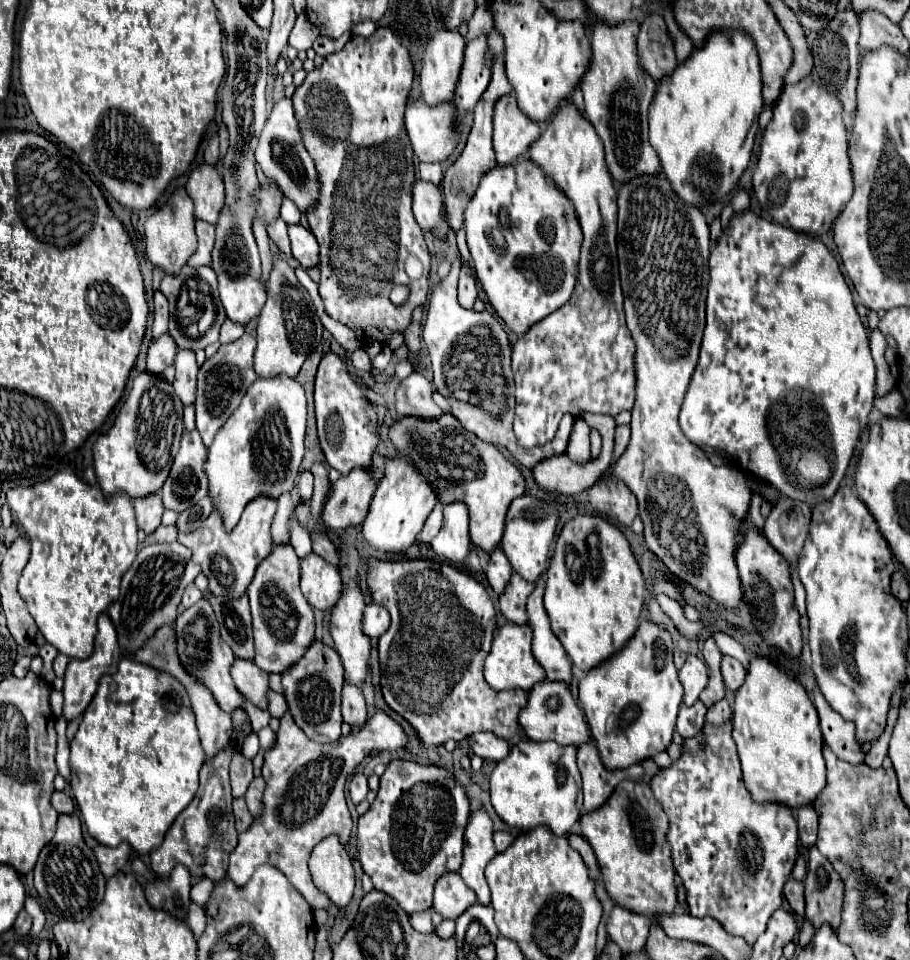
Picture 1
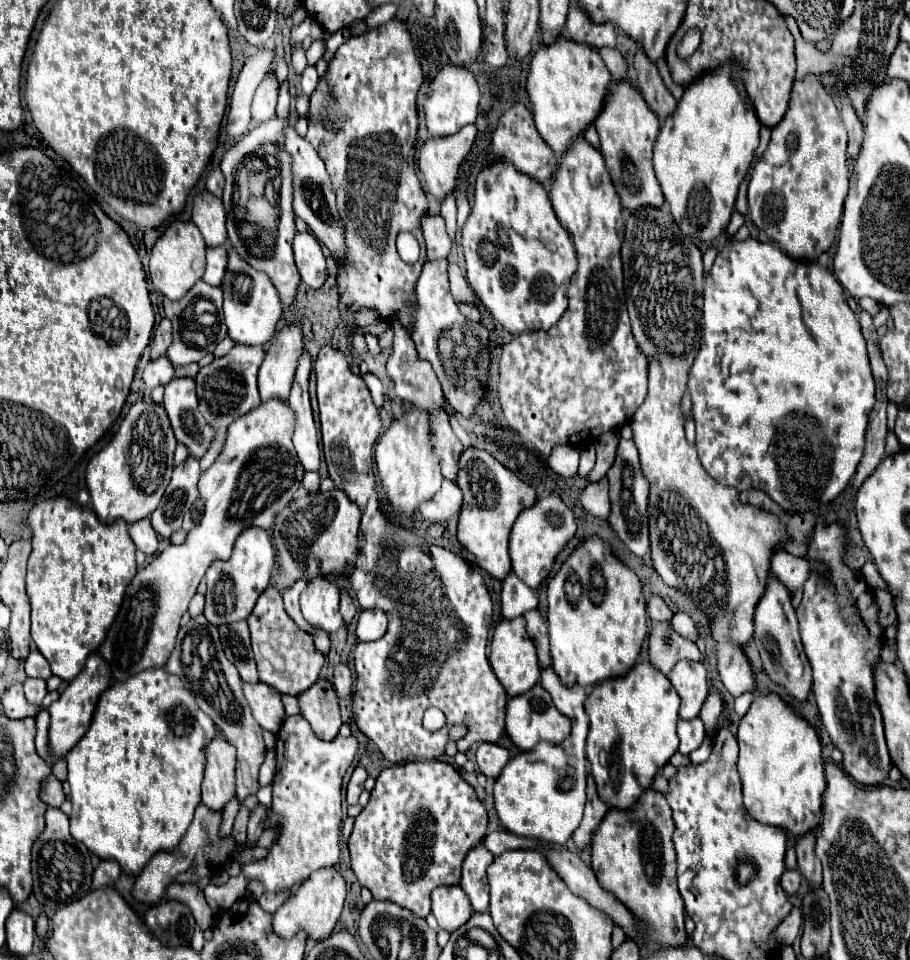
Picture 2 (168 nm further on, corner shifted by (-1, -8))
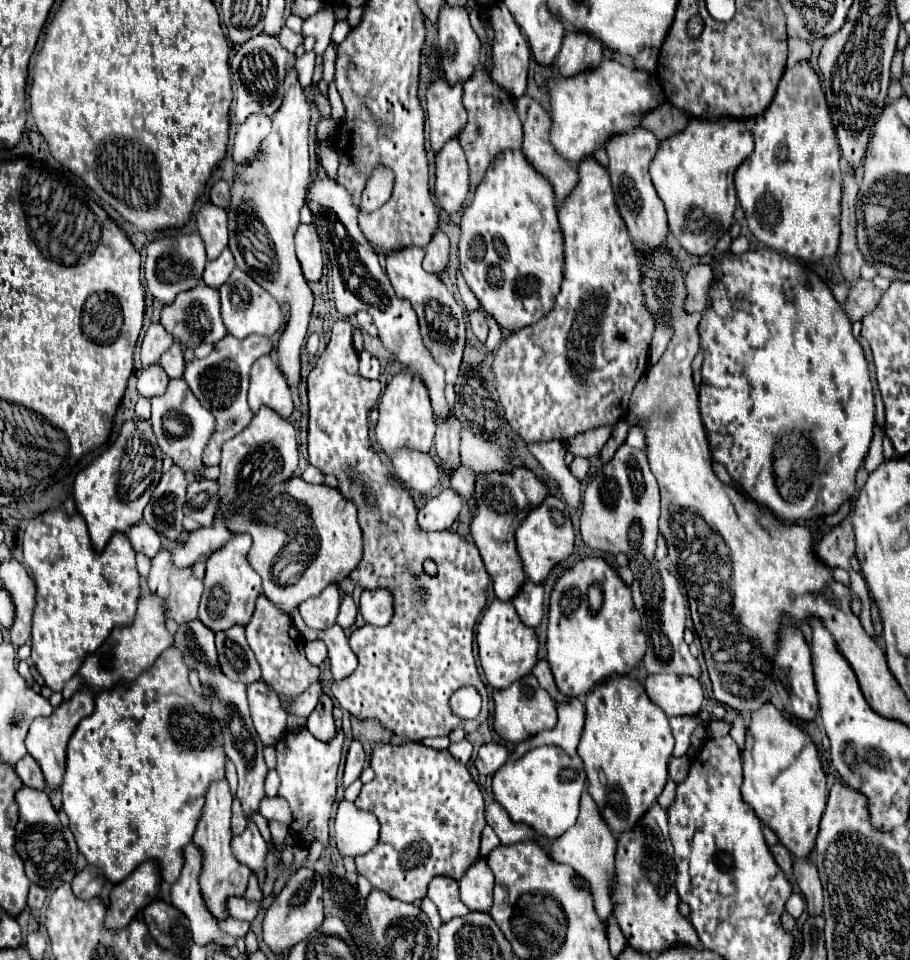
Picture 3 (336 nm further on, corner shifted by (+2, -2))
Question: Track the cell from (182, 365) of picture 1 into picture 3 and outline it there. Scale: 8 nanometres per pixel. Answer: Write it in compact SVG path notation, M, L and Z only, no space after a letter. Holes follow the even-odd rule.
M171 379L169 387L163 395L157 395L151 399L151 425L155 431L155 437L159 441L159 447L165 455L173 457L177 465L181 465L185 471L197 473L201 477L217 480L220 475L220 467L207 467L203 465L203 449L209 443L213 431L215 431L215 417L199 405L195 395L191 393L189 385L183 379Z

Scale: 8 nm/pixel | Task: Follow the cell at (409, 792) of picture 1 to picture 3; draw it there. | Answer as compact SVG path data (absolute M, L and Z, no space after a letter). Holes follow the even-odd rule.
M375 743L371 767L375 771L375 779L363 785L355 805L359 809L367 809L375 813L381 825L379 843L367 851L365 855L355 857L357 873L363 875L373 889L387 893L393 899L415 903L421 901L427 893L427 885L437 875L447 875L453 879L461 879L463 873L475 863L479 857L479 837L485 823L485 803L483 795L469 775L467 767L459 765L449 751L435 751L425 745L383 745Z

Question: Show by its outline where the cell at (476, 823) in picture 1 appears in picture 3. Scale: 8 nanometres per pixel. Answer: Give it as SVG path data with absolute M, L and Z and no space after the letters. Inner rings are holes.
M479 857L461 877L461 901L471 911L489 911L493 901L493 871L485 857Z

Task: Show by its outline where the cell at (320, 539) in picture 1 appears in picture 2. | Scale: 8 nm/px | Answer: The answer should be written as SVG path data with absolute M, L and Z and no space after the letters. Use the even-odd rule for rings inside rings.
M342 591L342 599L340 599L340 611L342 611L342 617L344 617L344 625L348 627L348 625L350 625L350 621L354 619L354 615L356 615L354 601L352 601L352 597L348 595L348 591Z

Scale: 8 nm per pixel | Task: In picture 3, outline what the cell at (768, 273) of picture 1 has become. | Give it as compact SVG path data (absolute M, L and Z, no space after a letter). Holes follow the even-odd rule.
M749 249L741 255L735 255L731 251L721 253L719 257L713 257L711 271L713 271L713 283L707 289L707 297L711 299L711 303L703 311L703 319L699 325L701 349L705 353L703 369L701 369L703 379L699 387L699 411L701 411L701 419L705 425L713 459L727 469L727 473L737 481L737 485L747 493L747 497L755 499L759 505L773 511L781 521L795 523L799 519L813 519L813 517L837 511L839 505L857 491L855 473L869 451L869 443L873 437L873 423L875 423L875 403L870 372L867 369L863 349L859 341L853 337L851 321L845 309L835 301L831 289L819 275L811 273L803 265L771 249L755 249L755 251ZM819 421L827 421L825 431L823 427L817 425ZM713 425L715 425L715 431L713 431Z

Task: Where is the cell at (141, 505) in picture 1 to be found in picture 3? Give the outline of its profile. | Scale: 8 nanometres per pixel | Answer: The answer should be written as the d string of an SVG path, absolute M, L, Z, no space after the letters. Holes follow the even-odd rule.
M139 521L139 523L131 525L129 531L127 531L127 537L129 537L133 549L145 553L147 557L155 557L159 547L161 547L159 533L153 527L149 527L145 521Z

